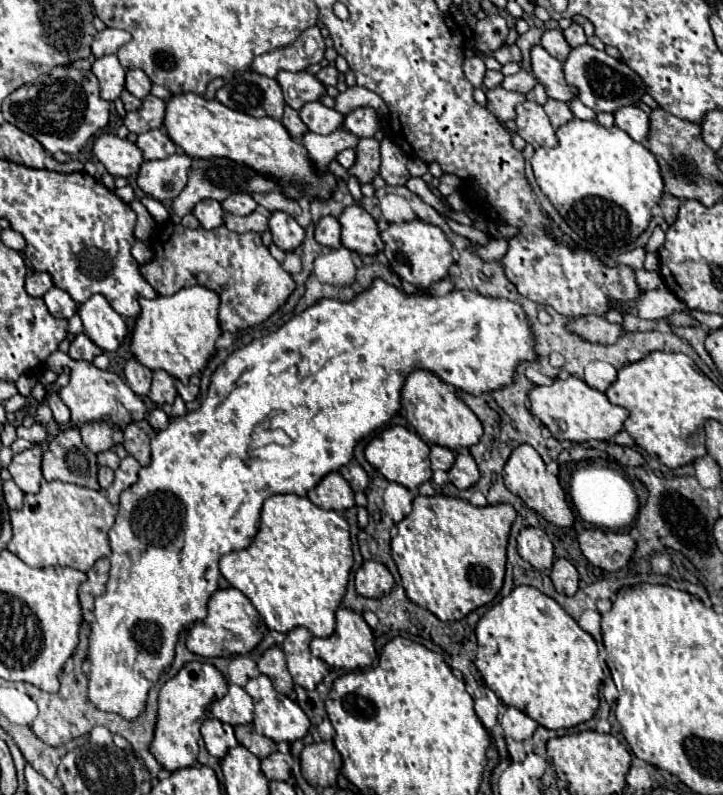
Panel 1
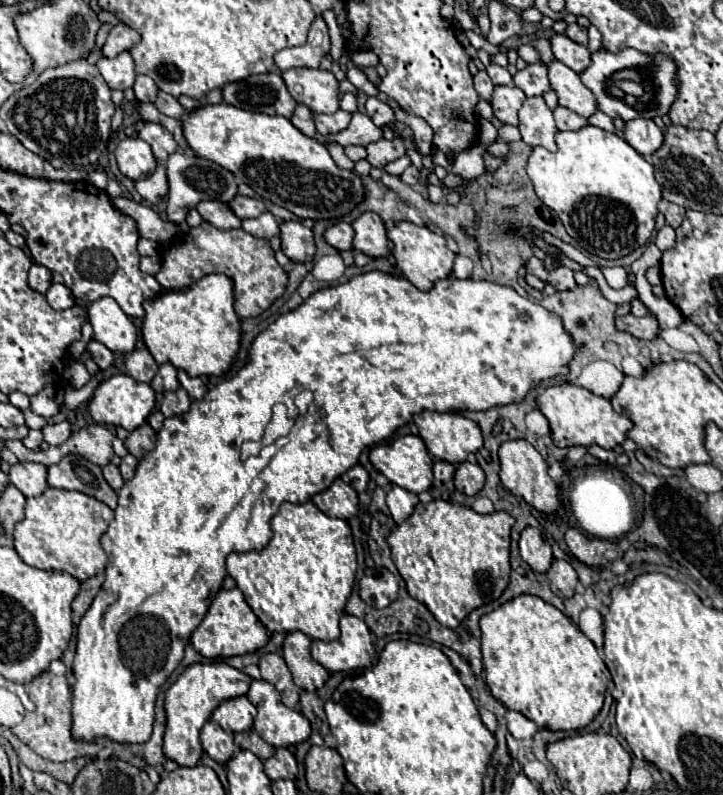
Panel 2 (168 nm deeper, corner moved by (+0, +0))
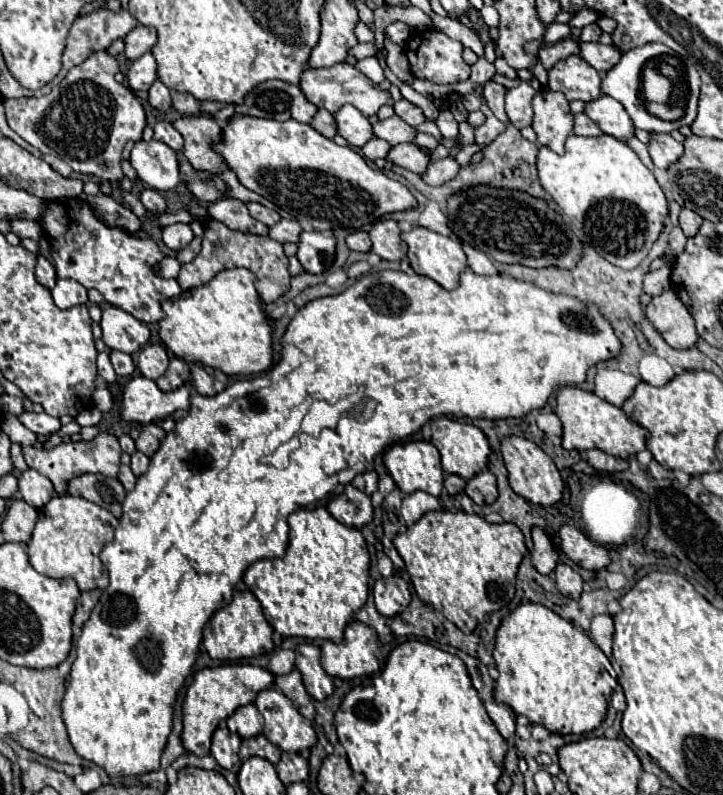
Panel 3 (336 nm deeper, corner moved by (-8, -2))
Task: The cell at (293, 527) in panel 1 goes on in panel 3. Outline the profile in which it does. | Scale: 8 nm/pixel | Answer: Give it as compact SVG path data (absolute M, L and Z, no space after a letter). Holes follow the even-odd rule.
M326 507L298 509L288 517L290 541L282 559L260 559L252 563L244 573L246 587L256 595L268 623L282 637L304 637L304 639L328 639L340 643L344 627L352 621L354 613L366 603L368 597L368 567L370 555L366 541L356 527L348 527L336 521Z

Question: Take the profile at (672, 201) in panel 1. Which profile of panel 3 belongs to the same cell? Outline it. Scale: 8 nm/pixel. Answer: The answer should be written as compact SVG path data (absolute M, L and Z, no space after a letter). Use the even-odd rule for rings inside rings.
M684 207L680 209L678 219L680 219L680 227L682 227L682 231L684 231L686 237L696 235L696 231L698 231L698 227L700 227L700 223L702 223L702 217L700 217L696 211L684 209Z

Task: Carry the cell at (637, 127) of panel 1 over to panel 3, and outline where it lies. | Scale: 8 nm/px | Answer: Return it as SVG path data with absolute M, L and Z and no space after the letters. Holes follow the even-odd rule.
M652 133L650 141L648 141L648 151L650 151L654 165L658 169L666 169L684 153L684 147L682 147L682 143L674 141L672 135L668 135L668 133Z

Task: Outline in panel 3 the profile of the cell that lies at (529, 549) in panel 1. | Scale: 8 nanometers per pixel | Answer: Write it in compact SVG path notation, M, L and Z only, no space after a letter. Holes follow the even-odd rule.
M532 527L532 539L534 539L532 565L536 567L538 573L550 575L558 563L558 551L540 527Z

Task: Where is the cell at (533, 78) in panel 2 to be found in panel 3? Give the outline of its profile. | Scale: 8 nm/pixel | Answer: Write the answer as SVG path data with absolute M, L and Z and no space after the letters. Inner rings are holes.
M570 55L558 61L548 71L546 91L560 91L568 101L592 101L602 95L600 91L600 73L584 63L578 55Z

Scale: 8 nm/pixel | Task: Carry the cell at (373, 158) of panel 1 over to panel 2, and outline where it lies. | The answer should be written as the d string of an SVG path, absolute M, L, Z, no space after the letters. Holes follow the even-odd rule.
M380 139L372 145L368 145L366 149L368 149L366 159L372 163L372 167L386 167L390 161L396 161L406 153L402 139L392 139L392 141Z

